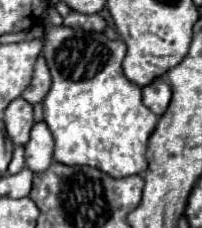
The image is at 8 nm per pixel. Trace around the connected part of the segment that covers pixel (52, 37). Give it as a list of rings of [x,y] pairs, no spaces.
[[[45,27],[47,33],[45,33],[45,47],[43,47],[43,55],[49,63],[49,71],[51,71],[51,77],[53,77],[53,85],[49,89],[49,93],[45,95],[43,99],[43,111],[45,111],[45,123],[49,125],[51,133],[53,133],[53,139],[55,139],[55,161],[59,163],[65,163],[65,165],[89,165],[89,167],[97,167],[97,169],[103,169],[105,173],[111,173],[111,177],[127,177],[127,175],[137,175],[137,173],[143,173],[147,169],[147,161],[145,161],[145,151],[147,151],[147,137],[153,133],[155,125],[157,125],[157,115],[151,113],[143,101],[141,101],[141,87],[131,83],[125,75],[123,75],[123,57],[125,57],[125,43],[123,39],[107,39],[105,33],[87,33],[87,31],[77,31],[77,29],[71,29],[71,27]]]

